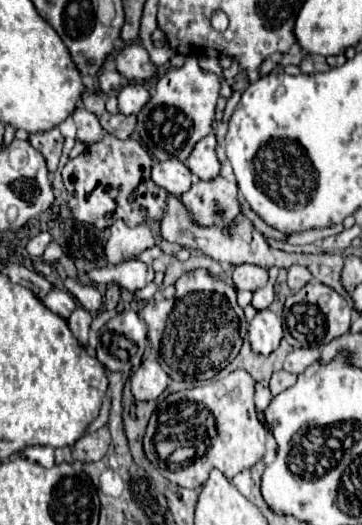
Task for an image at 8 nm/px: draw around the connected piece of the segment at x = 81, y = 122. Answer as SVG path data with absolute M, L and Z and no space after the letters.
M77 108L73 112L73 120L77 126L77 140L81 140L83 144L95 144L97 140L101 140L103 128L101 128L97 116L87 112L85 108Z

